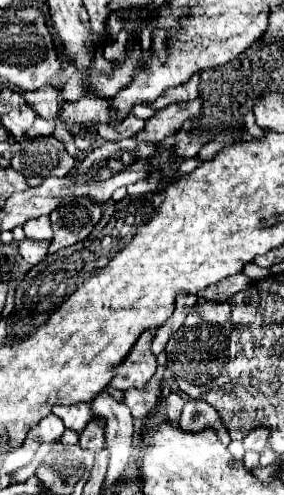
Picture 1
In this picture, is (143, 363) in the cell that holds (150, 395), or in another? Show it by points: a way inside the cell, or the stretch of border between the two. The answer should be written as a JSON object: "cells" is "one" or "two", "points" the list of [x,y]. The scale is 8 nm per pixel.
{"cells":"two","points":[[125,392],[133,389],[143,389],[148,384],[148,381],[150,381],[150,379],[154,376],[159,361]]}

